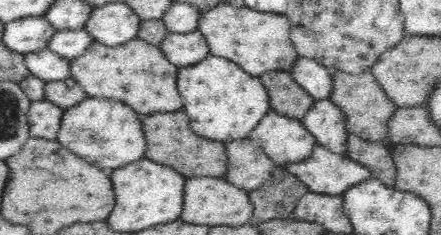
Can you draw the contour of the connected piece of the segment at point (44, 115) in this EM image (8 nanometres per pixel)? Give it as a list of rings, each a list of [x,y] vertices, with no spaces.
[[[32,101],[28,112],[30,136],[57,141],[63,115],[64,109],[51,101]]]

